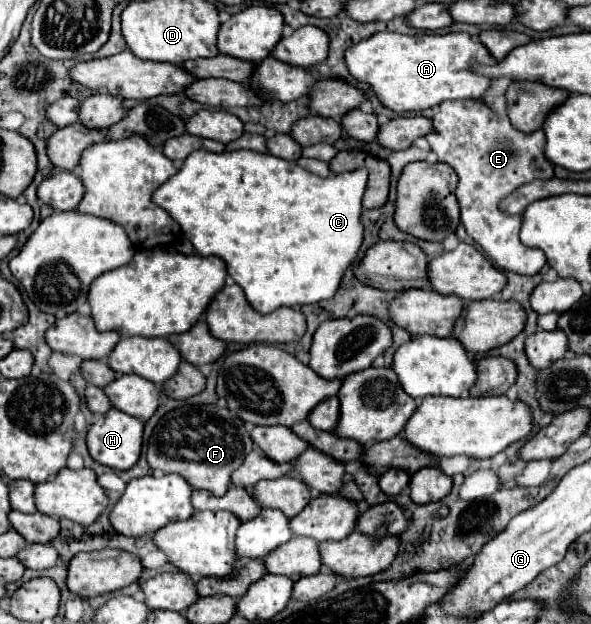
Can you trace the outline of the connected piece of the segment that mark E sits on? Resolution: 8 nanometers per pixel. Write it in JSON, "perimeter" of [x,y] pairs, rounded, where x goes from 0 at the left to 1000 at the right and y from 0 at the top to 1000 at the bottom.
{"perimeter":[[[848,151],[807,160],[746,163],[733,186],[733,212],[719,221],[726,224],[743,260],[763,263],[777,282],[773,321],[790,375],[844,429],[875,439],[909,439],[926,420],[919,401],[905,401],[878,388],[885,346],[851,343],[844,337],[844,324],[898,288],[936,282],[939,266],[919,247],[919,208],[905,208],[898,215],[871,208],[858,189],[858,160]]]}

